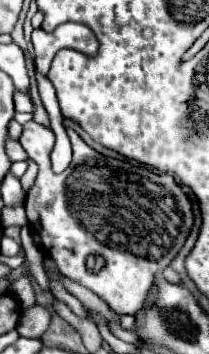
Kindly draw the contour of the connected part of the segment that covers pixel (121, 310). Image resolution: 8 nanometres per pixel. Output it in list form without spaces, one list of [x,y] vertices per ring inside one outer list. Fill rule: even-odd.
[[[28,121],[23,125],[19,142],[28,153],[28,157],[38,163],[38,177],[32,189],[28,191],[24,205],[28,223],[38,231],[44,253],[54,259],[62,275],[94,291],[114,313],[118,315],[136,313],[144,305],[146,293],[154,285],[156,271],[162,271],[166,265],[170,265],[170,261],[182,249],[186,235],[190,233],[192,227],[190,201],[184,195],[184,191],[176,185],[174,177],[154,173],[144,165],[128,167],[124,159],[104,157],[90,145],[86,145],[72,127],[68,127],[68,135],[72,141],[74,159],[68,171],[56,175],[52,171],[50,161],[54,147],[54,131],[36,121]],[[94,259],[104,259],[104,267],[102,263],[96,265]]]

